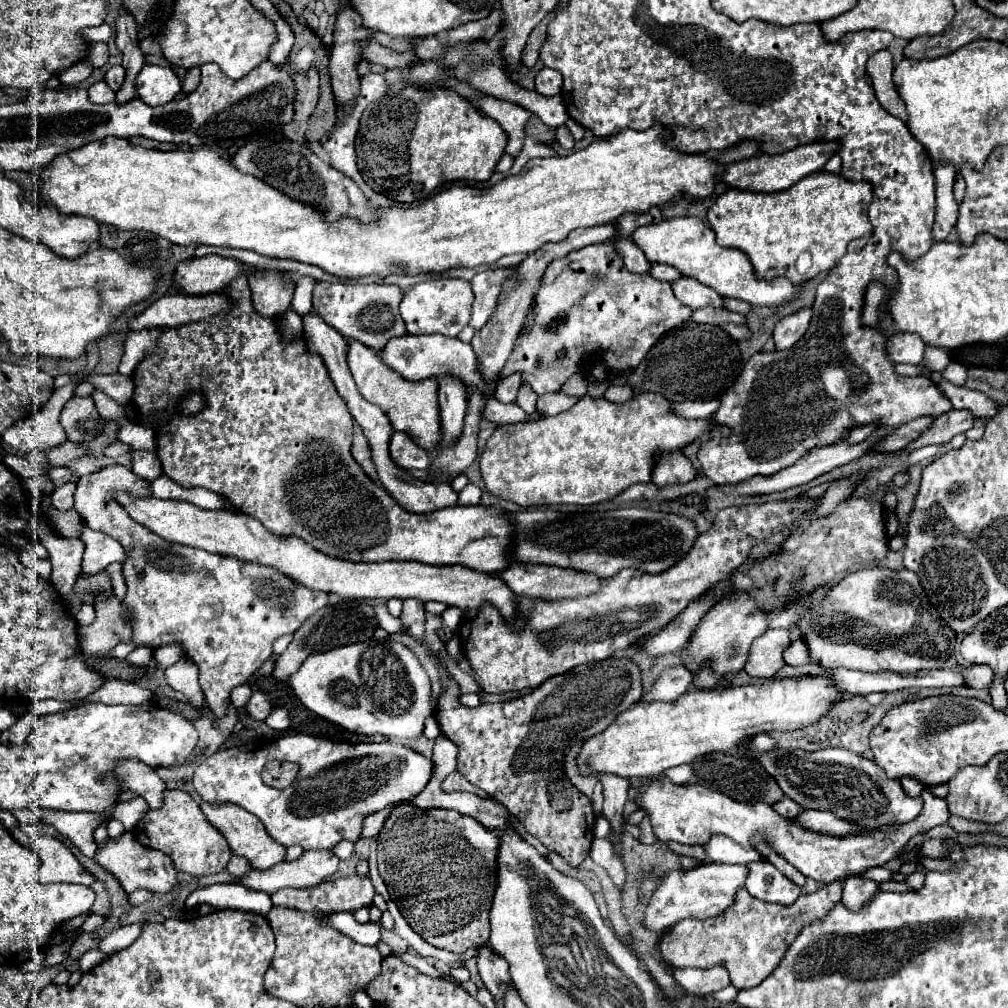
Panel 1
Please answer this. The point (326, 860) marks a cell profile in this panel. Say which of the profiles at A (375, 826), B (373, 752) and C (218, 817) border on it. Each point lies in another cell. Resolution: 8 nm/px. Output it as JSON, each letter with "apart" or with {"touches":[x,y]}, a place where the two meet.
{"A":"apart","B":{"touches":[317,849]},"C":{"touches":[267,867]}}

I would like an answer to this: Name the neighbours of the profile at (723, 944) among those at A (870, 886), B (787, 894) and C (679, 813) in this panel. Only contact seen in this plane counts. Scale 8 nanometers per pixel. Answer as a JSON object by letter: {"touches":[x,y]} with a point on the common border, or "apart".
{"A":{"touches":[841,892]},"B":{"touches":[769,901]},"C":{"touches":[832,882]}}

